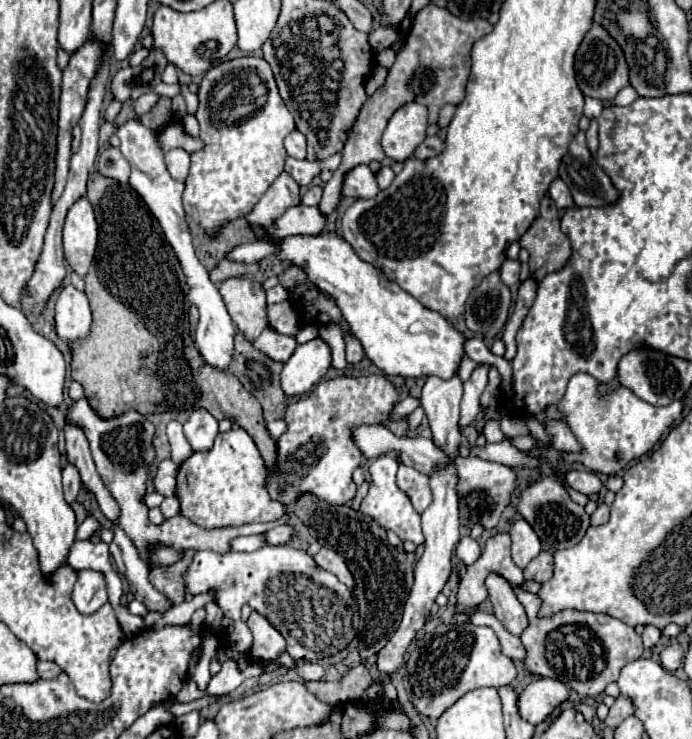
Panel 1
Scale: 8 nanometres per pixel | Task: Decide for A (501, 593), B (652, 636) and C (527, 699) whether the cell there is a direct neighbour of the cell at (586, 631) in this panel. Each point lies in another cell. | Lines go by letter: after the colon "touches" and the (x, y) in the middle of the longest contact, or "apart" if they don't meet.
A: touches (524, 610)
B: touches (642, 642)
C: touches (555, 679)

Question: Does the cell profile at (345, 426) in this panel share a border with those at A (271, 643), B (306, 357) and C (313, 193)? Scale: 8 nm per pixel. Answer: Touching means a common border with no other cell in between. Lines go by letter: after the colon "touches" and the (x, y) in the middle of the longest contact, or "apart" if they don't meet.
A: apart
B: touches (307, 392)
C: apart

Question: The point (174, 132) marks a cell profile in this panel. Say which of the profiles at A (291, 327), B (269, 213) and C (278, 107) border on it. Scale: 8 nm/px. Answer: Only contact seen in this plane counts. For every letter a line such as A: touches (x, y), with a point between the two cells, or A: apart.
A: apart
B: apart
C: touches (202, 145)

